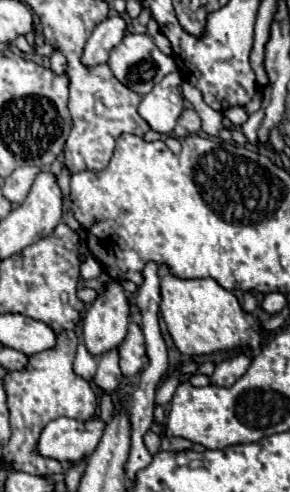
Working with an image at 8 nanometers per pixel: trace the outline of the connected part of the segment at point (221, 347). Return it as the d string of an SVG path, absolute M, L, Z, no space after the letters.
M162 265L160 273L160 311L168 331L184 355L210 355L216 351L230 351L238 347L256 349L268 339L268 331L260 327L258 317L246 313L232 291L220 287L214 279L178 279Z

